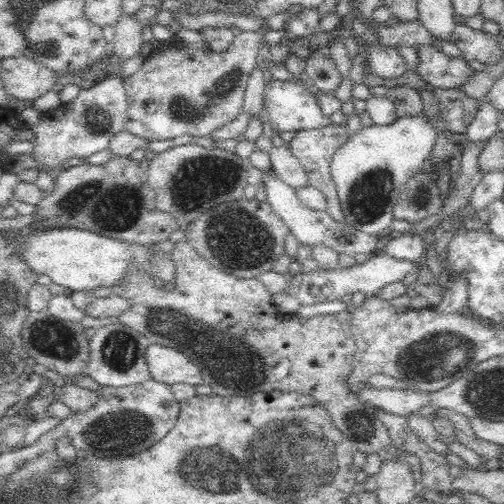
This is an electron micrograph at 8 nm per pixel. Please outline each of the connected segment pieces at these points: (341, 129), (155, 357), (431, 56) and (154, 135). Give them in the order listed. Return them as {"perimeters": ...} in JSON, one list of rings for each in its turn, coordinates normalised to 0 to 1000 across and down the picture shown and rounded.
{"perimeters":[[[[700,224],[694,230],[685,230],[685,240],[677,248],[653,242],[647,250],[633,256],[589,258],[571,290],[579,306],[595,319],[595,325],[599,325],[603,337],[609,341],[611,367],[627,373],[643,389],[649,407],[645,421],[671,442],[683,438],[683,429],[671,395],[667,367],[659,359],[655,323],[659,308],[667,298],[685,282],[690,282],[690,276],[698,274],[698,268],[704,268],[720,252],[714,236],[716,232]]],[[[300,683],[290,692],[288,716],[296,730],[296,744],[302,752],[310,752],[310,758],[333,766],[349,760],[377,766],[403,762],[397,728],[355,694]]],[[[835,91],[825,99],[827,147],[859,175],[911,177],[940,143],[940,137],[915,111],[893,113],[877,105],[869,91]]],[[[522,48],[510,62],[480,62],[444,103],[405,105],[397,93],[373,85],[327,81],[319,97],[294,113],[264,149],[244,157],[252,190],[248,258],[294,280],[341,278],[371,266],[397,282],[411,282],[417,266],[460,242],[478,220],[496,145],[510,133],[508,111],[520,71],[534,60],[538,56]]]]}

